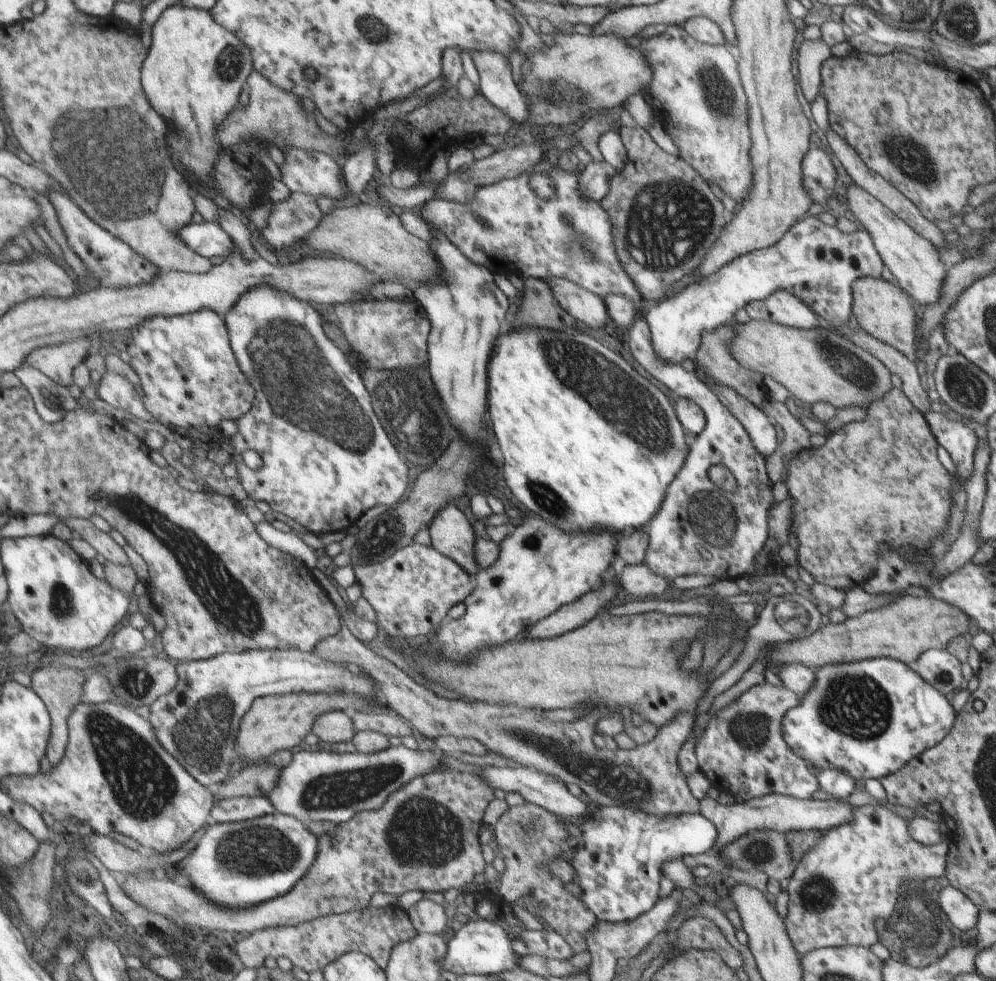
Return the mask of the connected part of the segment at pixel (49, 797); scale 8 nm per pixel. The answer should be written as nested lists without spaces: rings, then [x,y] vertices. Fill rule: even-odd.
[[[111,700],[108,703],[101,704],[89,704],[81,703],[72,714],[69,721],[71,740],[69,743],[68,751],[63,760],[57,765],[52,765],[53,770],[49,773],[43,773],[39,770],[33,775],[18,775],[16,778],[10,778],[6,788],[12,798],[16,801],[28,802],[36,809],[40,809],[42,813],[50,813],[57,820],[65,817],[74,817],[80,822],[83,822],[86,826],[91,826],[95,832],[100,832],[102,835],[112,835],[116,832],[135,839],[142,849],[144,846],[150,846],[150,848],[156,848],[158,852],[166,854],[166,852],[172,852],[174,848],[180,848],[184,844],[188,844],[190,840],[195,840],[196,837],[206,829],[211,823],[213,823],[213,811],[217,806],[216,796],[214,795],[214,789],[202,784],[200,780],[194,774],[186,768],[184,764],[178,758],[166,750],[166,746],[158,740],[157,727],[154,726],[154,722],[150,718],[144,718],[140,716],[139,712],[136,713],[136,709],[131,706],[122,706],[120,704],[113,704]]]

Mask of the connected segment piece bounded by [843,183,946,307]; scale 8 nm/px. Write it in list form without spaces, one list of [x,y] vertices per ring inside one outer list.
[[[854,183],[846,191],[847,195],[843,200],[846,201],[856,220],[864,226],[864,230],[871,234],[877,252],[881,254],[886,268],[896,277],[898,284],[918,302],[919,307],[936,304],[941,299],[946,280],[944,276],[946,266],[940,258],[940,252],[936,254],[930,241],[922,238],[920,233],[916,234],[912,226],[900,220],[896,213],[890,212],[881,201],[868,194],[865,189]]]

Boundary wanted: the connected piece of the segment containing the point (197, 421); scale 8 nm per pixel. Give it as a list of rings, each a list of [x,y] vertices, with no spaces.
[[[206,308],[182,316],[154,316],[131,331],[131,336],[125,341],[131,355],[130,364],[142,378],[146,408],[150,408],[160,423],[173,432],[176,428],[197,428],[211,438],[222,440],[220,422],[242,419],[254,407],[257,400],[256,388],[243,372],[233,350],[227,320],[216,310]]]

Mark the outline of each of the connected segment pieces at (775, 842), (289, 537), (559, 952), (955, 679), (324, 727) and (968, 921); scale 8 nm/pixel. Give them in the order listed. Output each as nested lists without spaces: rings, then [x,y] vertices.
[[[752,830],[724,846],[717,854],[731,867],[764,872],[778,882],[790,879],[795,868],[784,834],[774,830]]]
[[[268,522],[257,524],[260,535],[271,545],[280,551],[292,554],[295,558],[301,559],[310,569],[317,568],[318,558],[322,552],[310,548],[300,535],[294,531],[282,532],[276,526]]]
[[[526,929],[520,934],[519,938],[522,938],[522,942],[526,944],[528,952],[533,956],[566,961],[568,958],[575,955],[574,950],[570,948],[567,941],[553,929]]]
[[[945,649],[926,651],[917,663],[911,665],[921,677],[941,693],[950,695],[962,684],[962,670],[958,658]]]
[[[343,711],[328,712],[318,718],[313,733],[319,737],[321,744],[327,746],[336,742],[351,742],[354,727],[351,714]]]
[[[948,886],[940,892],[938,901],[947,918],[960,931],[977,926],[979,909],[961,889]]]

